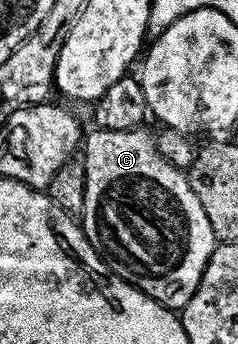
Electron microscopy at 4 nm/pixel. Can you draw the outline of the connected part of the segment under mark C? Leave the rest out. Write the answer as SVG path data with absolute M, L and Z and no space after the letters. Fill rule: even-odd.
M95 128L92 131L88 138L86 135L81 146L81 157L85 164L85 208L81 219L83 234L89 240L92 248L99 253L103 263L114 274L121 276L121 280L133 284L141 292L145 292L145 296L157 300L157 304L161 304L165 309L172 312L182 311L183 306L189 304L193 292L197 292L197 284L201 284L201 276L209 264L209 256L217 245L215 233L209 224L209 216L205 216L205 208L201 208L201 200L197 200L197 195L193 193L193 188L189 184L186 173L178 170L173 164L169 164L169 160L165 160L165 156L161 156L161 152L157 152L152 131L147 131L147 128L126 130L125 132Z

